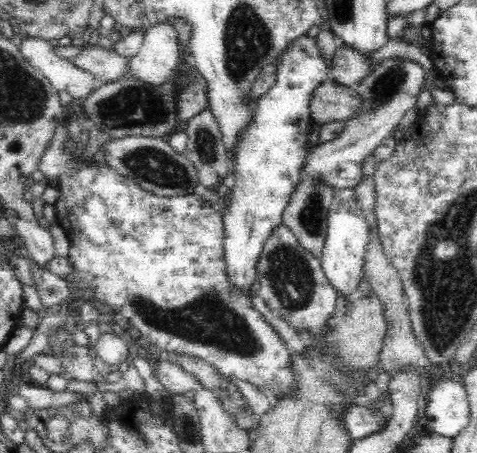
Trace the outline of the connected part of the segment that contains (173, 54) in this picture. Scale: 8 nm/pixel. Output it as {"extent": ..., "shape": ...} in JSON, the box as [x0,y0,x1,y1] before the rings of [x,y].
{"extent":[129,21,180,85],"shape":[[[172,21],[158,23],[145,32],[140,50],[131,57],[129,76],[137,75],[142,80],[156,85],[170,76],[170,72],[176,68],[178,62],[180,62],[180,43],[177,30],[173,27]]]}

